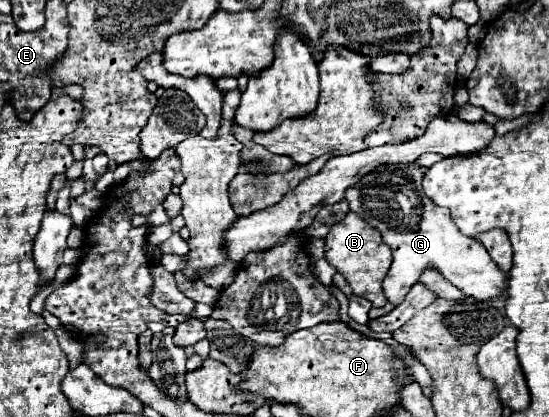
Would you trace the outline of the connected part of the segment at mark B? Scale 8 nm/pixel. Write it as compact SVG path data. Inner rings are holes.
M350 211L326 235L326 249L324 251L326 251L326 261L346 277L354 295L368 299L374 307L386 305L386 297L382 293L382 281L390 269L392 251L382 241L382 235L378 229L370 227L362 217L358 217L356 213Z

